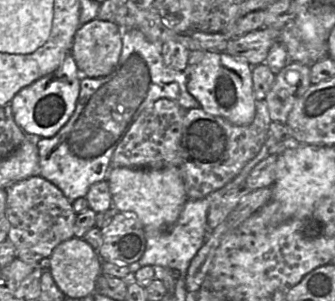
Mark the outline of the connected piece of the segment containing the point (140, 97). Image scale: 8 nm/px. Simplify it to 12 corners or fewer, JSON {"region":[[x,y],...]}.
{"region":[[122,29],[112,72],[35,139],[39,176],[71,203],[107,179],[148,105],[200,106],[161,45]]}

